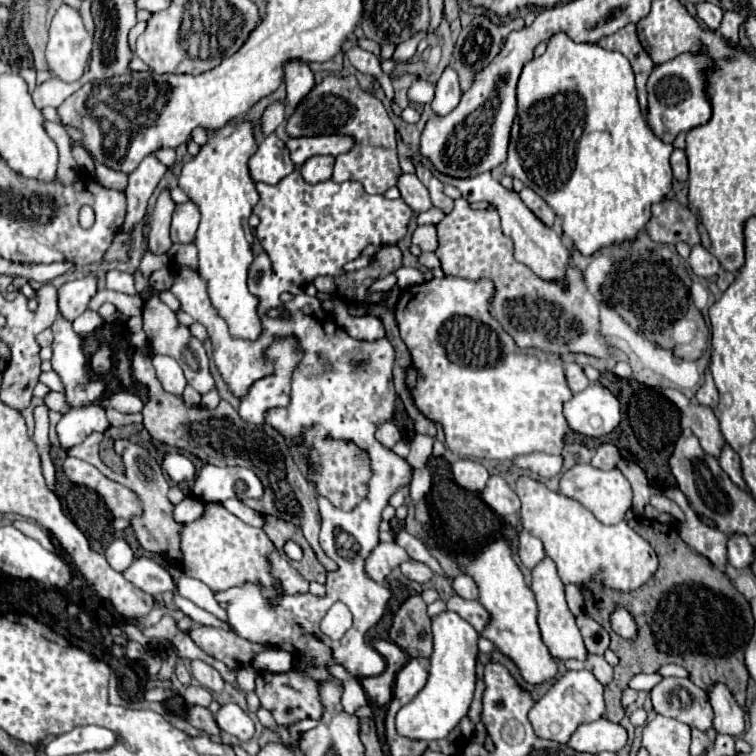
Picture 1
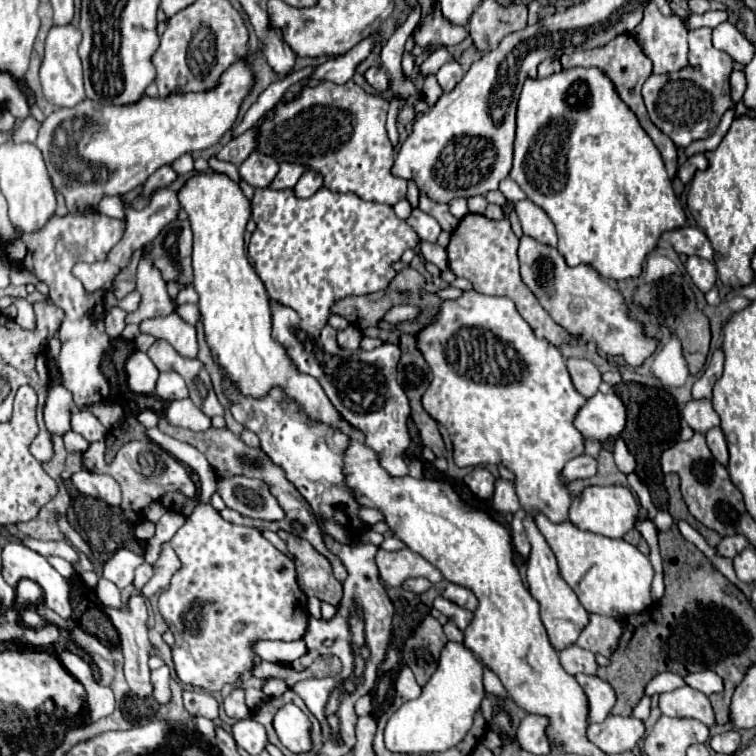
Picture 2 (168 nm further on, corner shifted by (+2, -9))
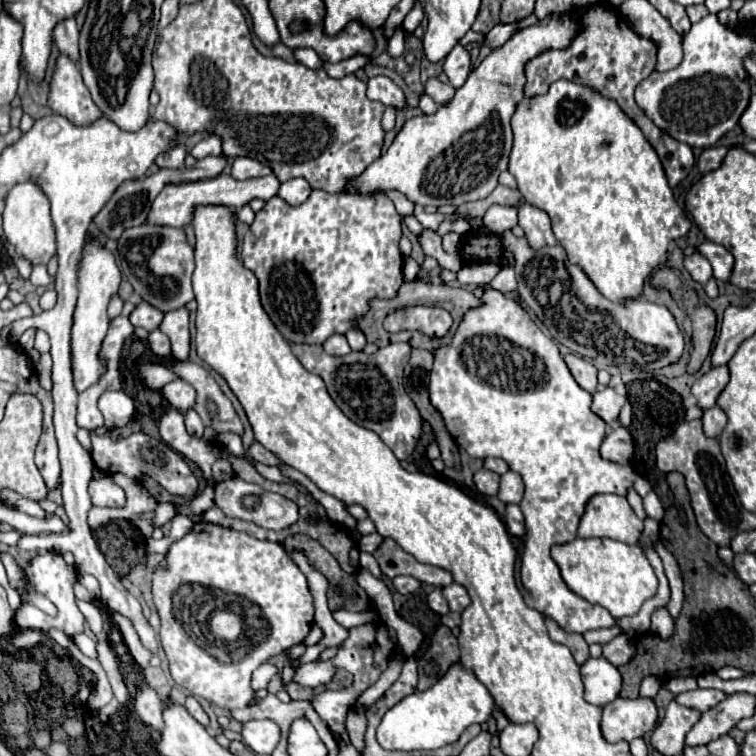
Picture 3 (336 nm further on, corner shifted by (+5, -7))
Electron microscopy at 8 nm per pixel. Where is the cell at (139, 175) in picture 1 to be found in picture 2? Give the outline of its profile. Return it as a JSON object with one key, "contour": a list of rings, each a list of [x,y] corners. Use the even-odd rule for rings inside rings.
{"contour":[[[172,165],[160,167],[158,171],[154,171],[154,175],[150,175],[150,179],[144,183],[144,195],[152,195],[154,189],[160,187],[168,187],[170,183],[174,183],[178,177],[178,173],[172,169]]]}

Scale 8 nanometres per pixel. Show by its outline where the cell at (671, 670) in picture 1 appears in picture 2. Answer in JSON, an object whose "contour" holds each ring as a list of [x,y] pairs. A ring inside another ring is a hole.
{"contour":[[[700,671],[700,673],[692,673],[686,677],[686,683],[706,695],[712,695],[712,693],[720,693],[724,689],[722,685],[722,677],[720,675],[714,675],[714,671]]]}

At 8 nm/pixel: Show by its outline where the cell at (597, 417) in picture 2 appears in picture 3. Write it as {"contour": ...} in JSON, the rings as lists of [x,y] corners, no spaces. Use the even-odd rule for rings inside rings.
{"contour":[[[605,387],[605,389],[601,389],[601,391],[597,391],[593,395],[591,411],[595,415],[599,415],[605,423],[613,423],[613,421],[617,421],[619,411],[621,411],[621,407],[625,403],[627,403],[627,397],[625,395],[619,395],[615,389]]]}

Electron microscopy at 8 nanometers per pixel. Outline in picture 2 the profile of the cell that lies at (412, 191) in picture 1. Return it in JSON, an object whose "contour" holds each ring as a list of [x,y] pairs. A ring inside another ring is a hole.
{"contour":[[[414,209],[412,215],[406,219],[406,223],[418,233],[418,237],[420,237],[422,241],[430,241],[430,243],[436,243],[438,235],[440,235],[440,231],[442,231],[440,225],[438,225],[438,221],[436,221],[434,217],[426,215],[426,213],[420,211],[420,209]]]}

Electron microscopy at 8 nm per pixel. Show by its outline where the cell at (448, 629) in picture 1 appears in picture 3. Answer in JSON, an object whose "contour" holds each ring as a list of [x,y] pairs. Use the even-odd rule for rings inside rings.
{"contour":[[[453,663],[447,673],[429,689],[415,691],[391,707],[379,729],[377,741],[383,749],[395,751],[431,751],[455,743],[459,735],[473,723],[483,723],[491,715],[493,697],[477,675],[465,669],[461,663]]]}

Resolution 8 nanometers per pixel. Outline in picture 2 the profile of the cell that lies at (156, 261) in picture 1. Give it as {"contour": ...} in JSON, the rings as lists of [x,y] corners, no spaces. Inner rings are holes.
{"contour":[[[132,291],[124,299],[118,301],[118,307],[122,307],[126,313],[132,313],[138,307],[138,303],[140,303],[140,295],[138,295],[138,291]]]}

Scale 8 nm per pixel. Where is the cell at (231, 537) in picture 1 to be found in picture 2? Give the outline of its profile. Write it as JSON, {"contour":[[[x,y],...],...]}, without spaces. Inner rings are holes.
{"contour":[[[157,427],[148,429],[148,437],[160,447],[164,447],[168,453],[172,453],[180,463],[194,469],[202,483],[194,513],[186,517],[186,523],[176,531],[174,539],[170,541],[170,545],[174,545],[178,559],[182,561],[182,569],[178,569],[172,575],[168,589],[160,593],[158,609],[174,635],[172,659],[174,659],[174,669],[178,679],[186,685],[202,687],[208,693],[220,691],[224,685],[234,685],[236,681],[240,681],[244,673],[250,671],[250,663],[246,665],[242,663],[242,659],[252,659],[252,665],[254,665],[256,655],[252,651],[252,645],[256,641],[302,639],[308,627],[306,595],[298,587],[296,565],[278,549],[274,549],[274,545],[268,539],[264,539],[260,531],[228,523],[220,517],[216,509],[212,509],[208,501],[210,501],[210,495],[216,491],[216,475],[210,471],[208,459],[198,449],[162,433]]]}

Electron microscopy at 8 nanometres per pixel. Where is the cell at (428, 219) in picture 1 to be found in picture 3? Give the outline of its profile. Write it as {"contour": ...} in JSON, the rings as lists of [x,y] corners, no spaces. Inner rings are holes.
{"contour":[[[317,189],[297,207],[291,207],[277,195],[265,201],[263,209],[255,213],[255,221],[243,237],[241,259],[243,265],[259,279],[261,303],[281,335],[287,341],[325,343],[327,337],[347,333],[351,327],[357,327],[357,317],[369,309],[369,299],[395,297],[403,283],[403,257],[399,253],[401,235],[401,217],[391,199],[385,195],[331,195]]]}

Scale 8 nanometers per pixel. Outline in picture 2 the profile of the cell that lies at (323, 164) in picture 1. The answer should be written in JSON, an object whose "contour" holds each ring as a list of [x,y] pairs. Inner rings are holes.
{"contour":[[[304,171],[304,175],[294,185],[294,195],[300,199],[306,199],[314,195],[322,187],[322,177],[316,171]]]}

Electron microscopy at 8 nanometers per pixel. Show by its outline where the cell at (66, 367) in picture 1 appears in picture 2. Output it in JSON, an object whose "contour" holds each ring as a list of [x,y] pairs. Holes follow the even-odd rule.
{"contour":[[[92,213],[86,217],[54,215],[42,231],[34,235],[26,235],[18,231],[12,243],[2,243],[2,249],[6,247],[6,253],[16,267],[34,273],[40,281],[44,281],[50,287],[52,303],[60,307],[66,315],[58,331],[58,337],[62,341],[58,367],[62,371],[64,387],[74,395],[74,403],[78,407],[84,407],[86,403],[104,401],[110,395],[108,379],[100,369],[102,357],[108,351],[110,341],[104,331],[104,315],[106,315],[104,291],[90,295],[70,271],[78,261],[86,261],[86,263],[106,261],[108,253],[122,239],[122,235],[124,235],[124,223],[106,217],[102,213]],[[98,301],[100,301],[100,311],[98,311]]]}

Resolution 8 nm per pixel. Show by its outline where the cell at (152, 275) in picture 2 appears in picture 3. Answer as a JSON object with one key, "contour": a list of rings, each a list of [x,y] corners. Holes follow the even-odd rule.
{"contour":[[[141,301],[141,303],[133,309],[133,313],[129,315],[129,319],[131,319],[131,323],[133,323],[135,327],[145,327],[147,331],[153,331],[153,329],[159,327],[159,321],[163,319],[163,313],[161,313],[157,307],[153,307],[151,303]]]}

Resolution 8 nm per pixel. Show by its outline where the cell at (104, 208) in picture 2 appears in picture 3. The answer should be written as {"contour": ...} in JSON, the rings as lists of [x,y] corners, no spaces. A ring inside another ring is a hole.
{"contour":[[[139,225],[129,227],[119,237],[117,257],[121,271],[131,281],[135,291],[161,309],[163,313],[183,307],[193,299],[191,289],[191,273],[193,273],[193,247],[187,241],[187,233],[183,229],[167,227],[167,225]]]}

